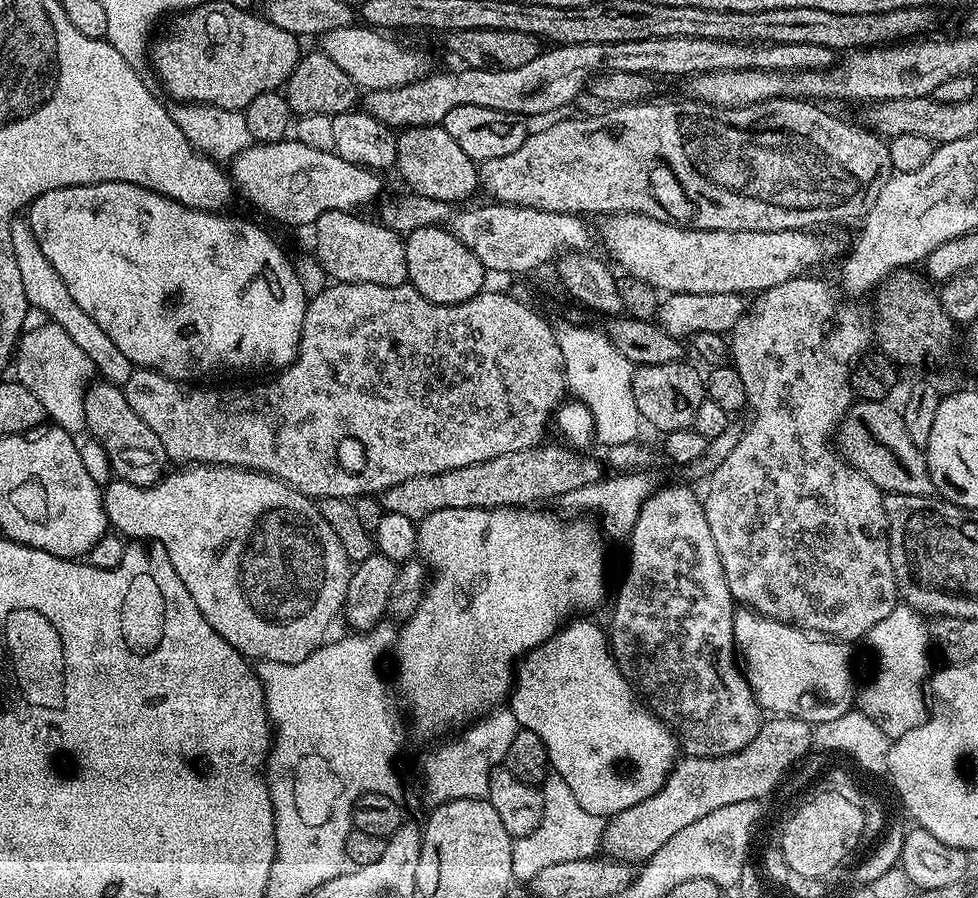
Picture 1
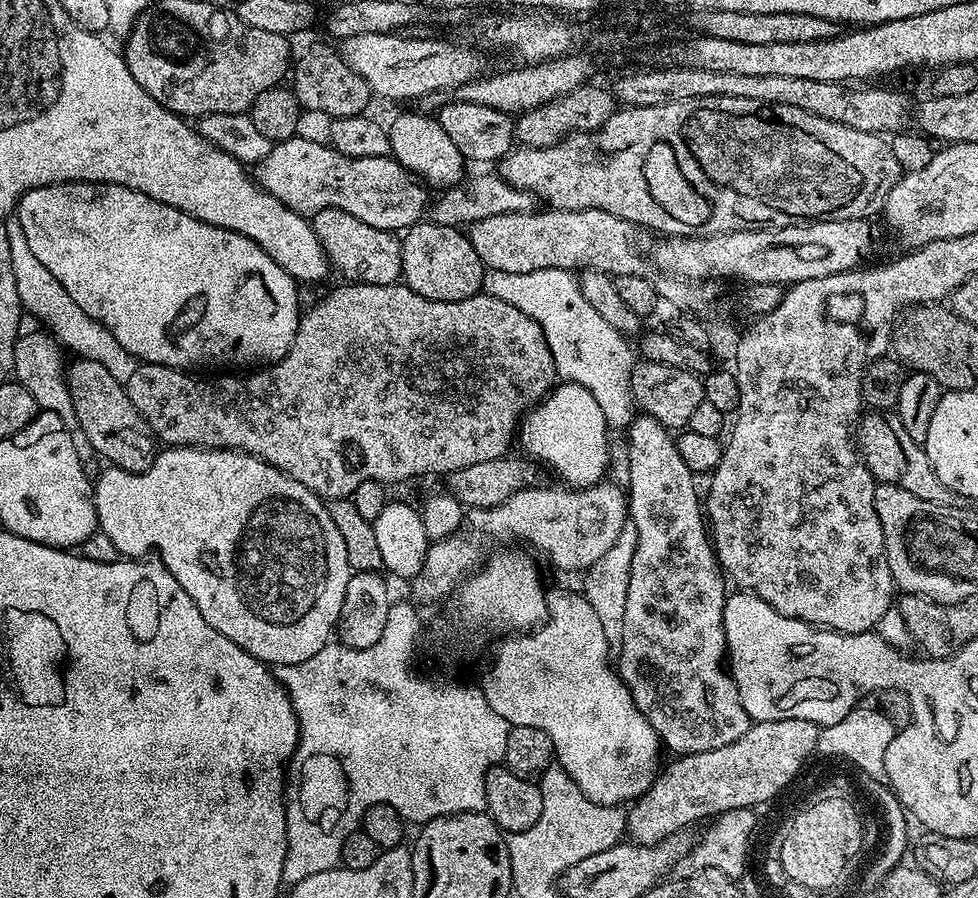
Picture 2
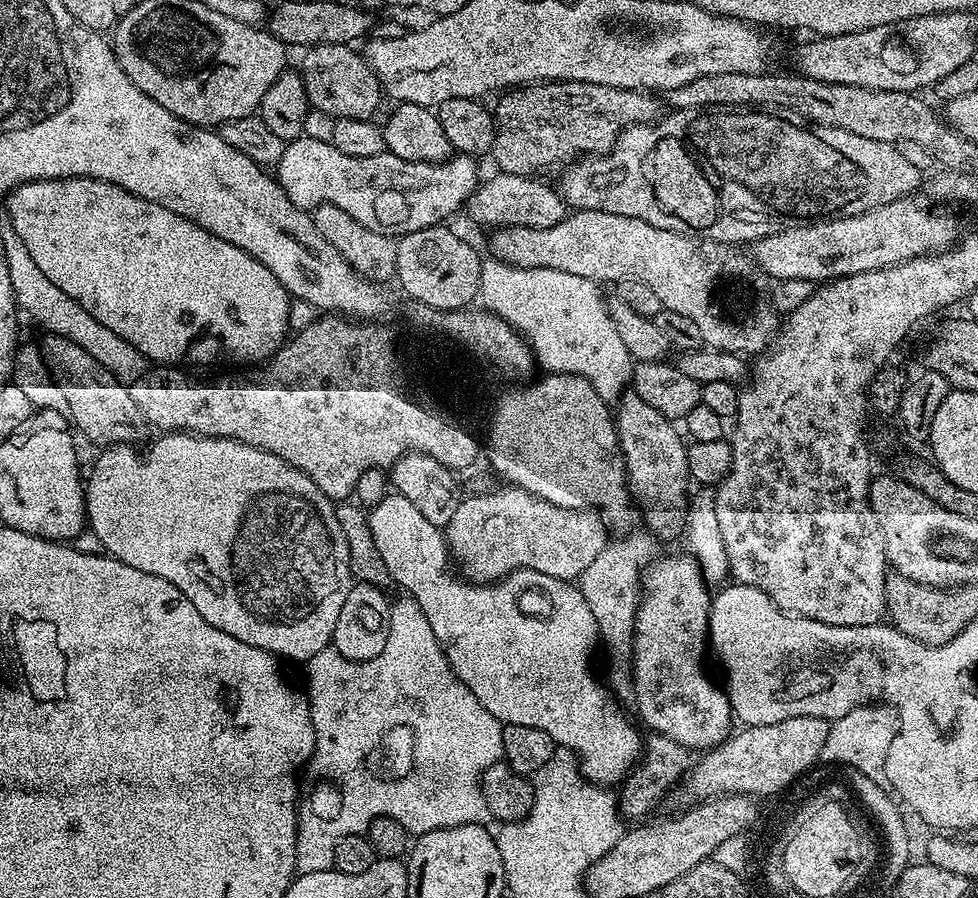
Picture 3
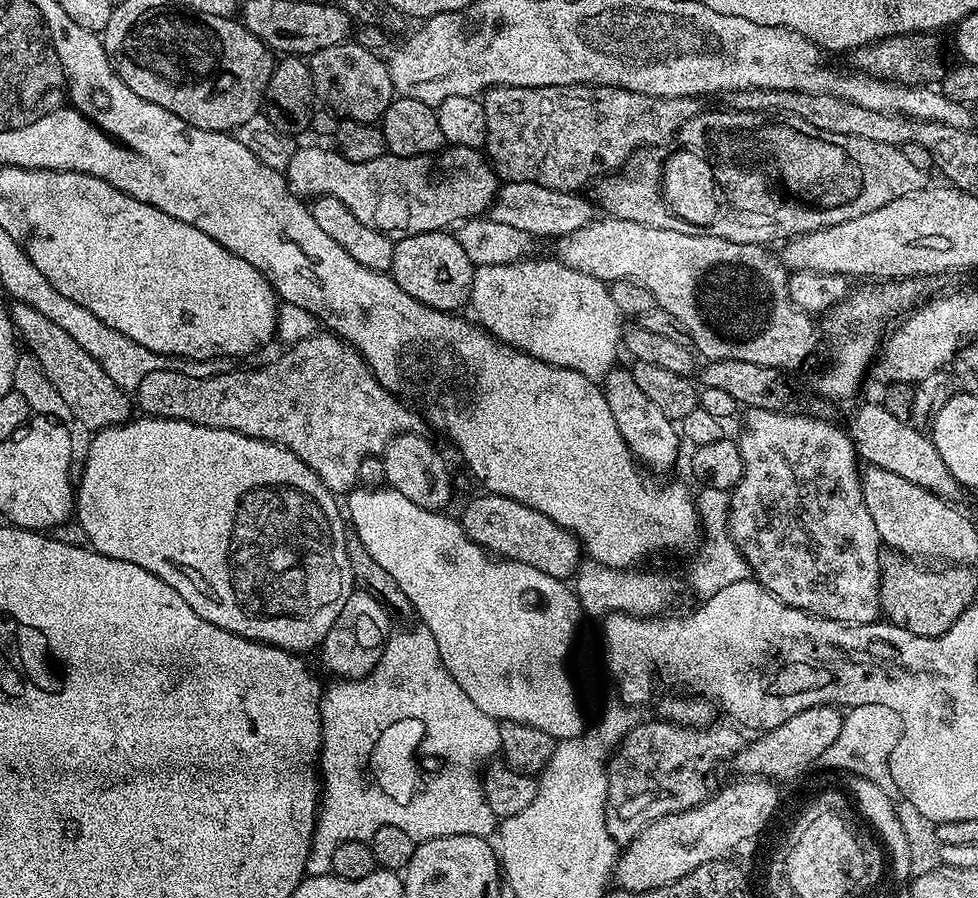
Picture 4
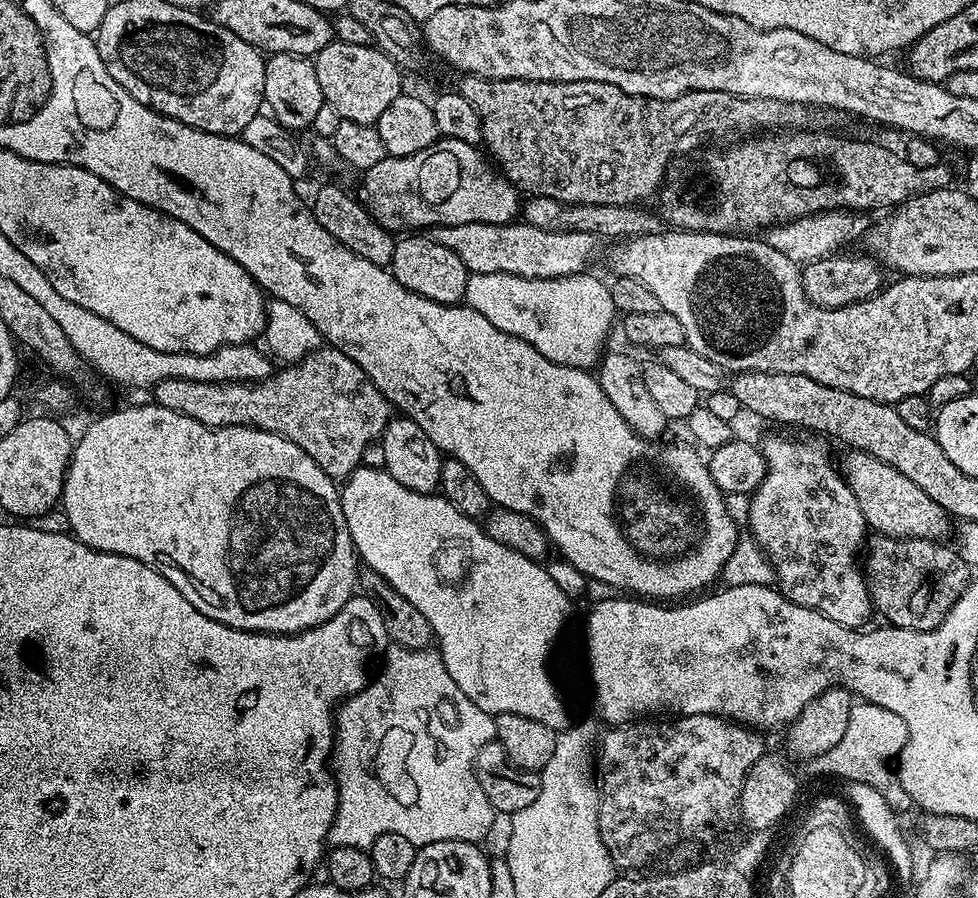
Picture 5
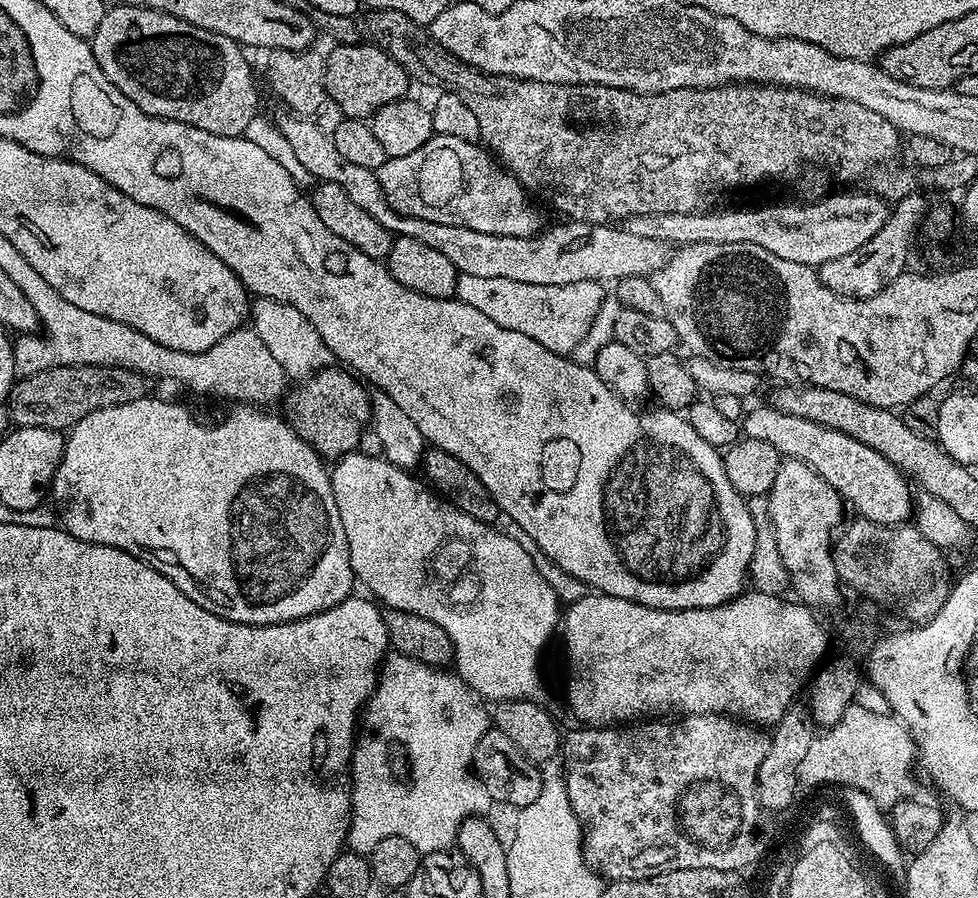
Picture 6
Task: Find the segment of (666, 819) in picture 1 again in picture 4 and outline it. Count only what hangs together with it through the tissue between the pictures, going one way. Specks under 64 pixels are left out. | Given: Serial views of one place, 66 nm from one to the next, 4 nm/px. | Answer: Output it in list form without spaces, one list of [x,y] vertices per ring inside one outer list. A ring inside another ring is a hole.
[[[831,704],[802,710],[802,714],[794,714],[794,718],[786,718],[782,726],[774,726],[774,730],[752,738],[756,740],[749,739],[736,753],[740,758],[740,766],[745,771],[766,772],[773,776],[790,776],[793,772],[804,770],[810,760],[817,759],[819,752],[838,738],[843,721],[844,712]]]

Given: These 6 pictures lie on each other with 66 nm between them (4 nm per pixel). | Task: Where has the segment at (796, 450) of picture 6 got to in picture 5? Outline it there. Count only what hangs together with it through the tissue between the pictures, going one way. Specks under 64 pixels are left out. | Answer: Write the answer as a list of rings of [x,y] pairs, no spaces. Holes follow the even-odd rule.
[[[848,450],[843,454],[844,461],[839,461],[838,467],[854,498],[858,498],[858,506],[862,506],[864,520],[873,533],[899,540],[939,541],[944,538],[950,523],[948,513],[930,498],[930,494],[914,486],[906,474],[898,474],[894,466],[886,466],[886,462],[878,462],[878,458],[865,452]]]

